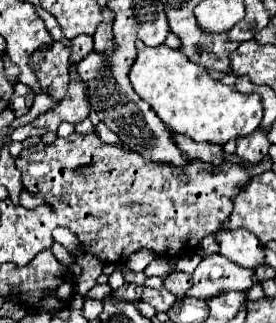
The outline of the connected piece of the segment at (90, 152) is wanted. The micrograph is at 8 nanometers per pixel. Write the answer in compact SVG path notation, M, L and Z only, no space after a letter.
M77 132L67 138L57 138L51 144L39 142L37 146L25 148L17 156L17 168L21 170L23 188L33 194L41 194L57 214L57 224L69 228L79 238L83 250L105 264L125 262L129 254L143 248L163 258L197 252L199 242L205 236L215 234L229 220L233 210L231 198L237 196L251 180L245 166L229 160L217 166L203 160L189 160L183 168L177 168L173 164L147 160L139 152L129 150L125 144L105 144L97 134L83 136Z

